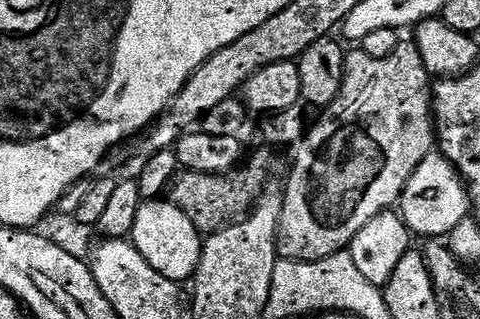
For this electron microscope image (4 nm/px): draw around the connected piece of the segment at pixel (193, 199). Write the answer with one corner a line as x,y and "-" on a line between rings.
251,159
246,163
247,160
226,175
180,169
171,181
169,202
181,209
181,213
185,213
185,217
189,217
189,221
193,221
193,225
201,233
220,231
227,224
246,215
268,186
266,165
259,159

